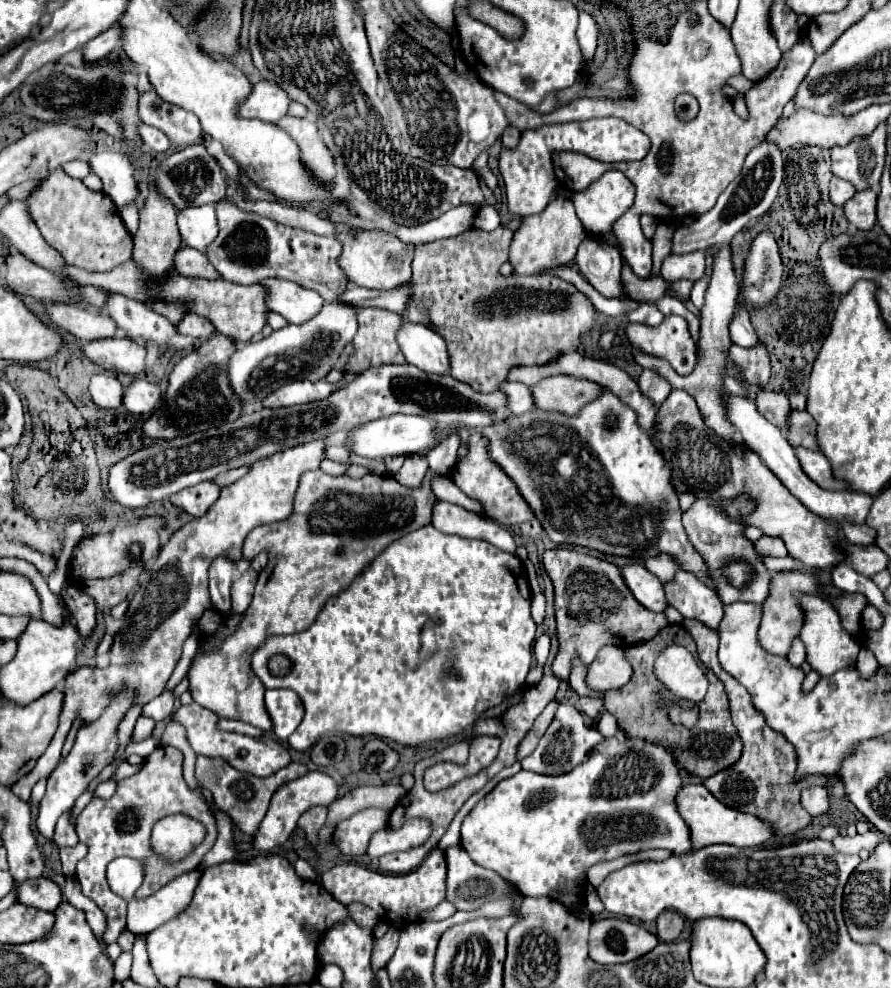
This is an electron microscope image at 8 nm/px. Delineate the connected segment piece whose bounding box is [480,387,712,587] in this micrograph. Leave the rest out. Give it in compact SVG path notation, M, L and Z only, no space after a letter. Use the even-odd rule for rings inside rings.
M602 387L602 393L596 401L584 405L584 409L580 409L580 413L576 415L562 415L562 413L552 413L552 411L540 411L534 409L532 413L524 413L520 417L508 417L508 421L504 421L504 425L492 425L492 429L482 429L480 431L482 437L486 437L488 443L488 455L492 455L492 459L496 461L496 465L500 465L500 469L504 469L504 473L508 473L508 477L512 477L512 481L516 481L516 487L520 489L520 495L524 497L524 501L528 501L528 507L532 509L534 517L542 523L544 531L548 533L548 537L558 543L558 545L578 545L578 547L588 547L606 555L618 555L618 557L632 557L632 559L648 559L648 557L656 557L660 553L668 553L672 555L676 561L680 561L682 569L688 573L694 573L700 581L704 581L708 587L712 587L710 579L706 577L708 569L702 561L702 557L694 551L694 547L690 545L682 521L680 521L680 505L678 505L678 491L672 485L672 471L668 469L668 463L664 461L664 455L654 447L652 439L638 427L636 421L636 413L634 409L630 409L626 403L622 403L610 389ZM606 413L614 413L618 417L618 425L616 429L608 429L606 425Z

